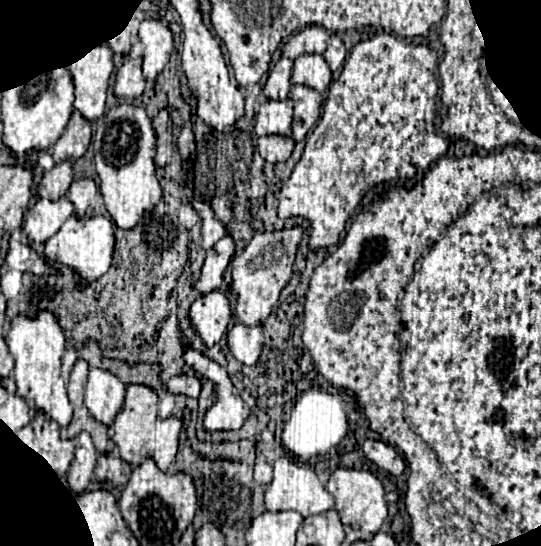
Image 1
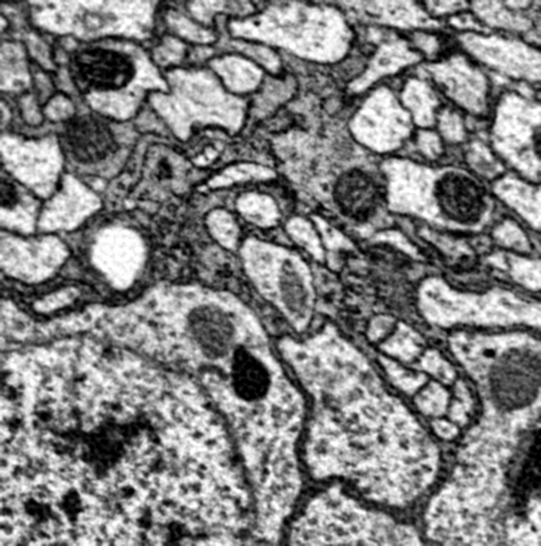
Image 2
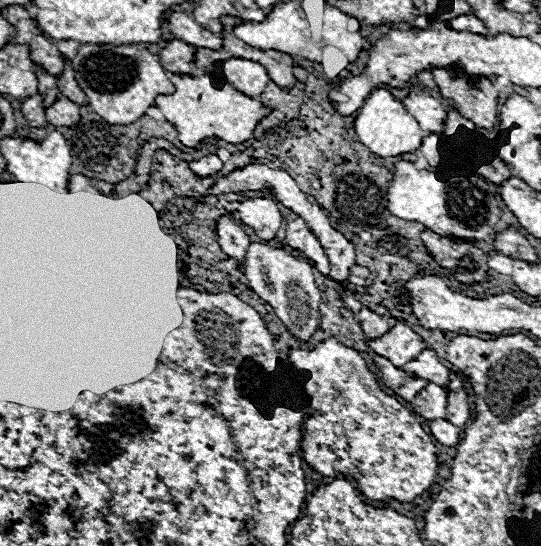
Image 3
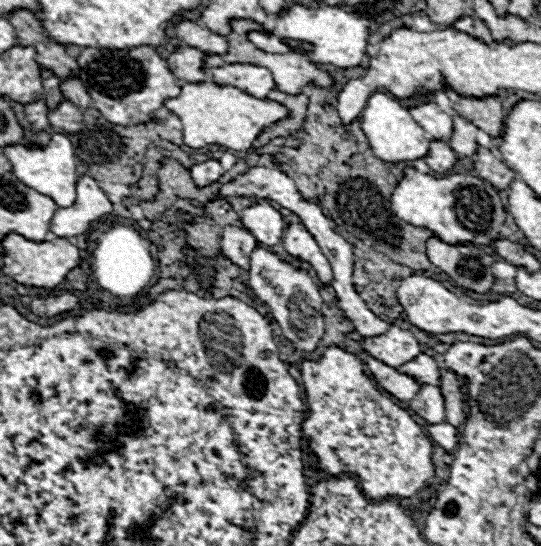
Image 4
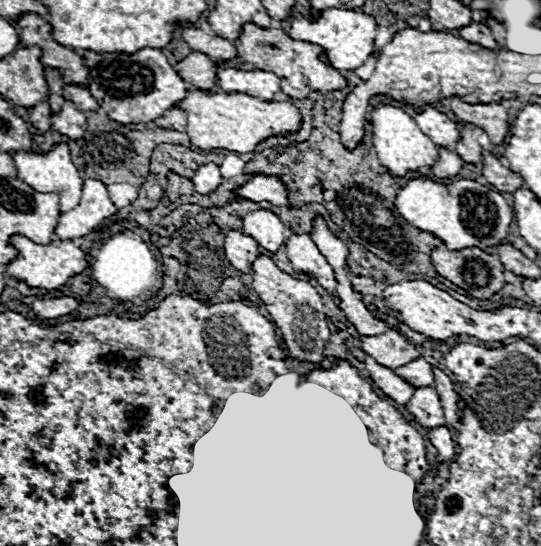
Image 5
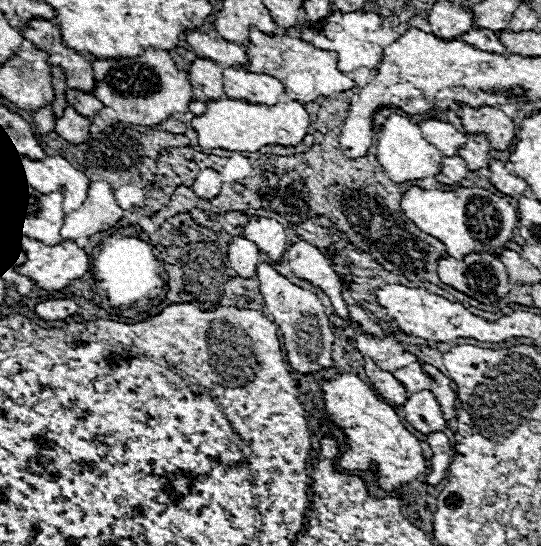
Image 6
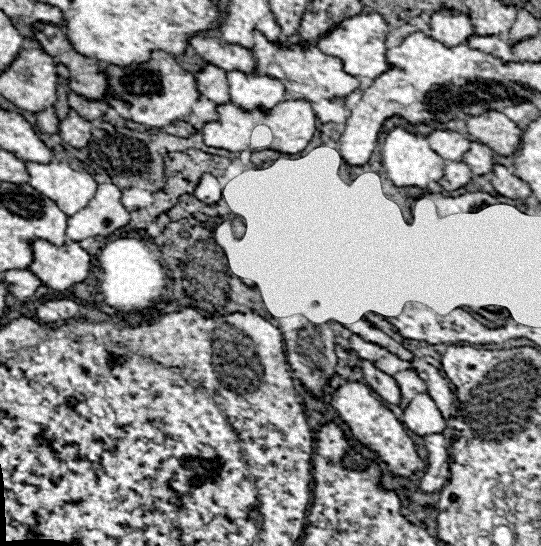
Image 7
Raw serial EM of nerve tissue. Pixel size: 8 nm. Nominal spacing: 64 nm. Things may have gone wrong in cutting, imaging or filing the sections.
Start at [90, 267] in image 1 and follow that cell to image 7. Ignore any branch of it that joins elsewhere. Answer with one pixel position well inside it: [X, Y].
[410, 161]

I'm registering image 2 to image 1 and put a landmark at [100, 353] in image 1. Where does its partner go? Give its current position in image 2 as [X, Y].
[271, 84]

